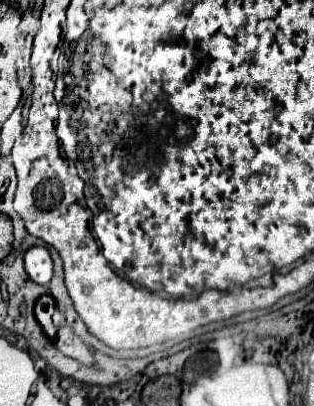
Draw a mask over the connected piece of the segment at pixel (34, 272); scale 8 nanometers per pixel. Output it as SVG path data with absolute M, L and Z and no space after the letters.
M31 247L25 253L25 271L35 283L47 285L53 277L53 261L49 251L45 247Z

